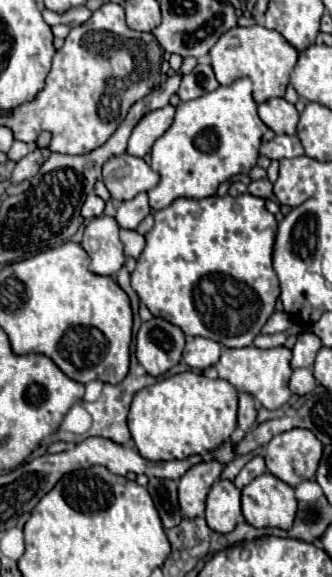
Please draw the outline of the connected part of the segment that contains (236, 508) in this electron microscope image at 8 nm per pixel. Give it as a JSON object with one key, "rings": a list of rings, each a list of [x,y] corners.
{"rings":[[[219,479],[207,495],[207,525],[217,533],[229,533],[235,529],[241,517],[241,491],[233,481]]]}

